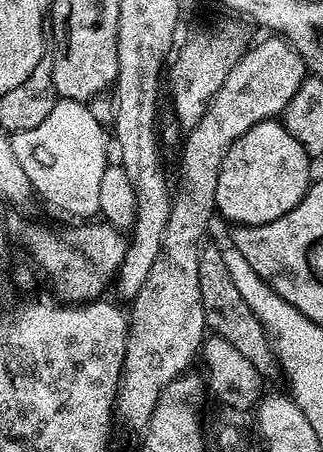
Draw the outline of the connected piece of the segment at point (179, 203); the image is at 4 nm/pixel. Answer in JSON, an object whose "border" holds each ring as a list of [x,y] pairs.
{"border":[[[269,36],[266,42],[261,42],[254,45],[252,48],[245,51],[244,56],[239,60],[239,64],[235,64],[235,68],[231,68],[231,72],[227,76],[227,80],[223,80],[223,88],[219,88],[219,92],[215,92],[215,96],[209,101],[209,110],[199,120],[199,124],[195,124],[188,131],[189,134],[185,138],[185,147],[181,150],[181,187],[175,190],[172,195],[171,201],[173,207],[169,213],[169,219],[167,220],[167,228],[165,229],[165,235],[163,236],[163,244],[159,248],[159,256],[155,256],[155,264],[151,264],[151,272],[147,272],[147,281],[143,284],[143,288],[135,295],[131,300],[131,306],[133,311],[128,311],[127,317],[129,320],[129,335],[127,336],[127,352],[125,353],[125,363],[121,369],[121,387],[117,390],[117,405],[115,407],[115,414],[118,419],[121,418],[130,426],[133,430],[138,432],[144,431],[148,427],[151,416],[155,412],[155,408],[159,404],[159,398],[163,396],[163,392],[167,388],[167,384],[171,384],[176,378],[182,377],[186,373],[185,370],[192,362],[198,357],[199,351],[207,337],[207,329],[204,320],[203,310],[203,298],[200,296],[199,290],[199,260],[200,252],[203,247],[203,239],[201,237],[205,234],[205,229],[209,226],[209,221],[215,218],[215,207],[217,201],[215,200],[215,192],[217,191],[217,185],[219,184],[219,172],[221,171],[221,165],[223,160],[227,156],[227,152],[235,144],[235,140],[239,140],[239,136],[243,136],[249,129],[255,124],[260,122],[267,122],[276,119],[278,116],[284,115],[287,104],[291,104],[291,98],[295,96],[295,92],[299,92],[299,88],[304,84],[307,77],[307,67],[299,52],[296,48],[286,41],[281,36]]]}

